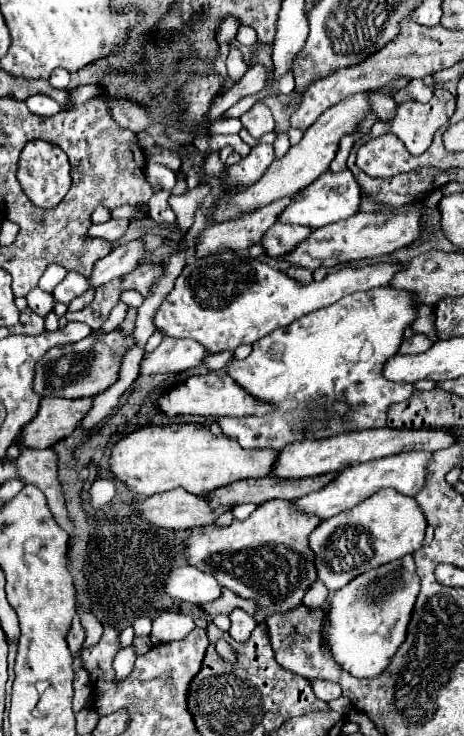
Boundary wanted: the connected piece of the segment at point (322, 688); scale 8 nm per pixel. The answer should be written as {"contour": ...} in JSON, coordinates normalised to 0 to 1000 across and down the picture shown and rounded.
{"contour":[[[675,924],[675,940],[688,951],[696,954],[713,954],[726,951],[735,946],[735,935],[722,927],[705,927],[705,924]]]}

